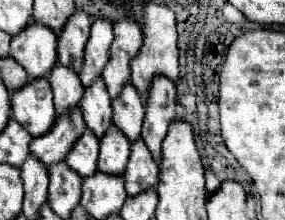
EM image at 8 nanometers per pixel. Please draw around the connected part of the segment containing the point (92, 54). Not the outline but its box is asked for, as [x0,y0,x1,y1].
[79,20,113,88]

